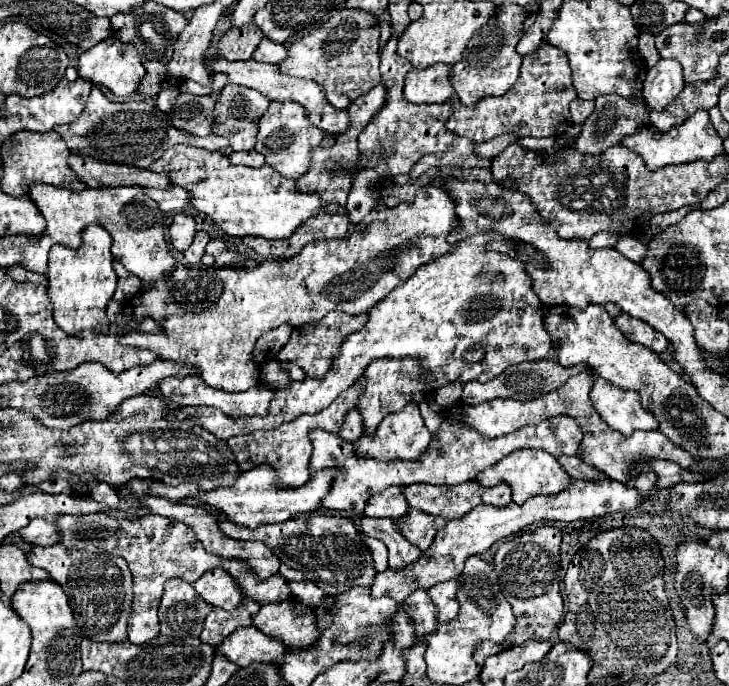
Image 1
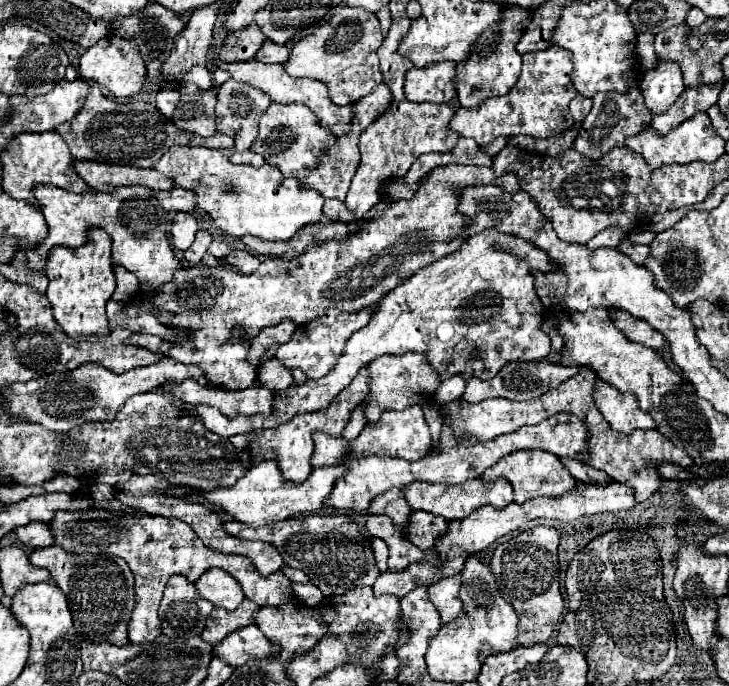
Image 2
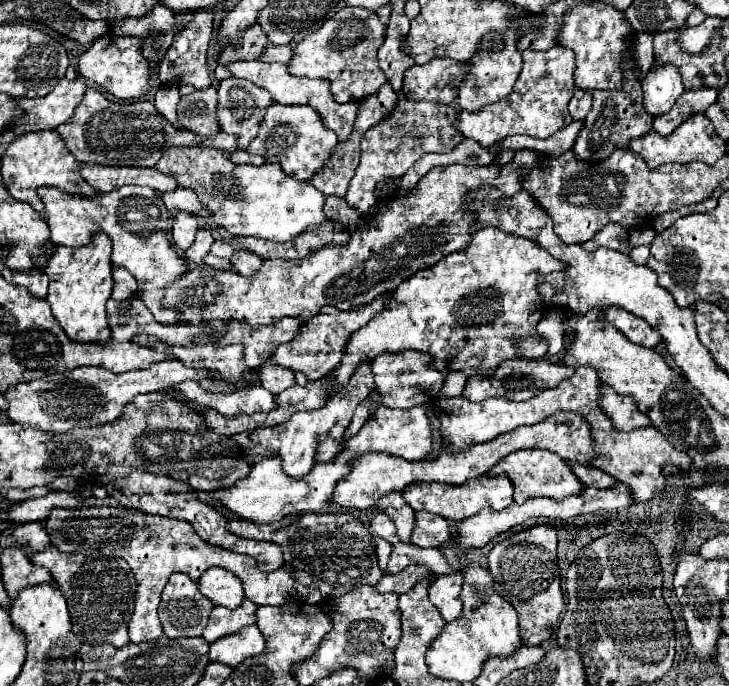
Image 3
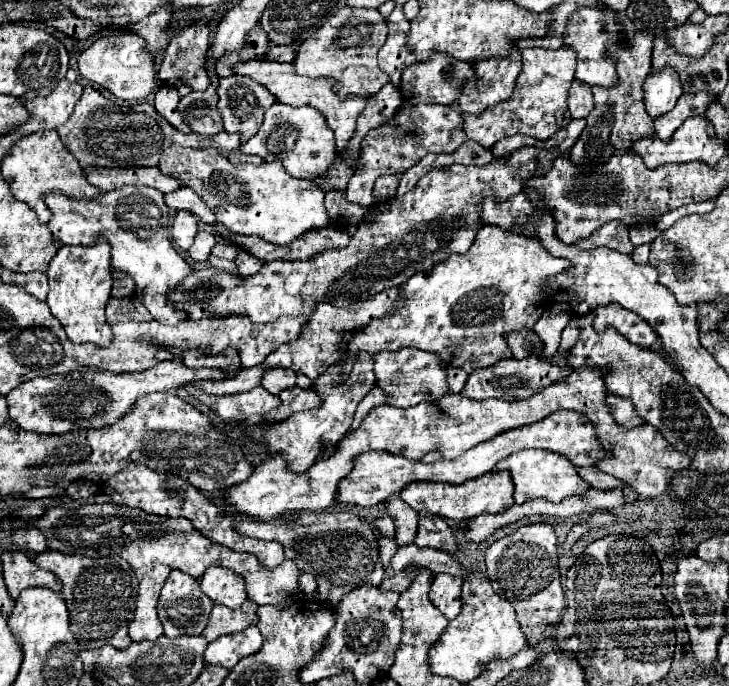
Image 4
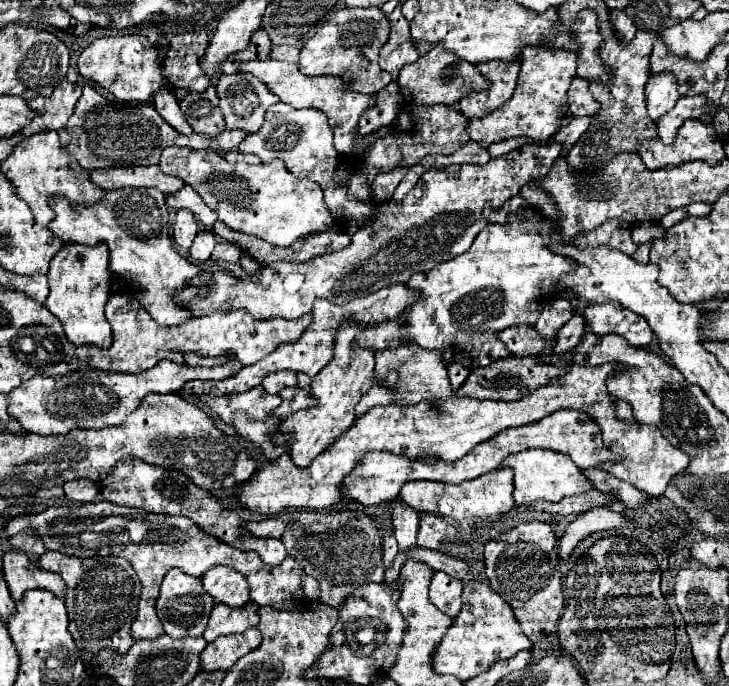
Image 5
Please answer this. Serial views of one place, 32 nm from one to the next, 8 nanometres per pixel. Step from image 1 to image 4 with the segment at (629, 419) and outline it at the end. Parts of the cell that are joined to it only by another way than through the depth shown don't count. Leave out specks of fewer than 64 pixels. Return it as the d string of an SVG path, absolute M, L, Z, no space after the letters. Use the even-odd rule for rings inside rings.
M608 392L608 400L606 400L606 402L608 402L608 406L612 408L614 420L616 420L618 424L622 424L624 428L632 428L632 426L644 424L642 418L634 412L634 406L632 406L630 400L624 400L624 398L614 396L614 394Z

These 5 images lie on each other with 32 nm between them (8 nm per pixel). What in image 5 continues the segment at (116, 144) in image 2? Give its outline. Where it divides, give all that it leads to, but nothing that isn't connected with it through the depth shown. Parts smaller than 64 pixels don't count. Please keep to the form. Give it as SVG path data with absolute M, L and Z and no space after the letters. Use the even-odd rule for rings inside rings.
M90 84L82 88L82 96L74 108L68 126L58 132L60 144L78 160L88 172L116 168L116 166L150 166L158 164L160 154L166 146L188 146L188 148L212 148L220 154L238 150L238 144L248 136L240 130L224 130L218 136L182 136L168 126L152 104L120 104L104 98Z

